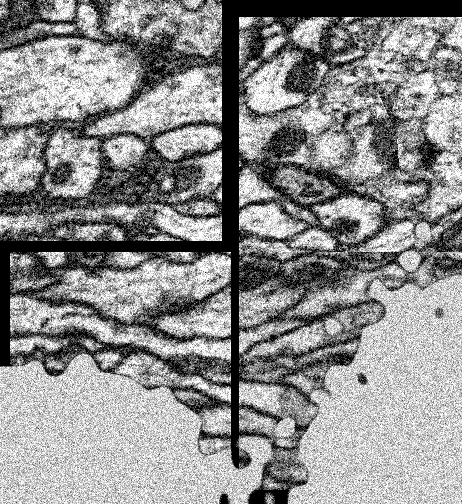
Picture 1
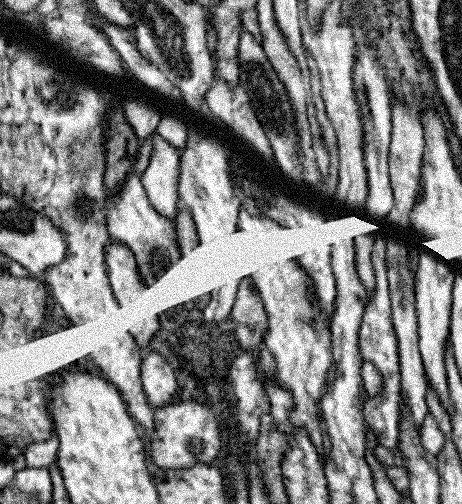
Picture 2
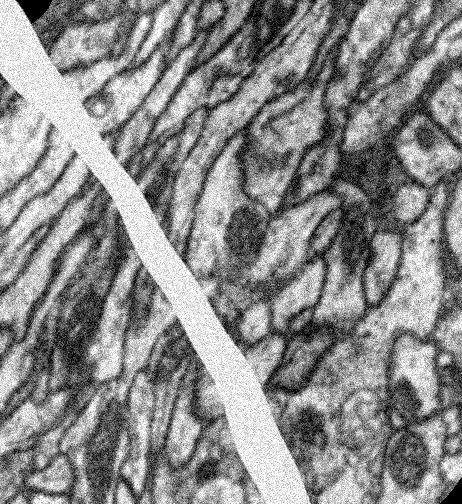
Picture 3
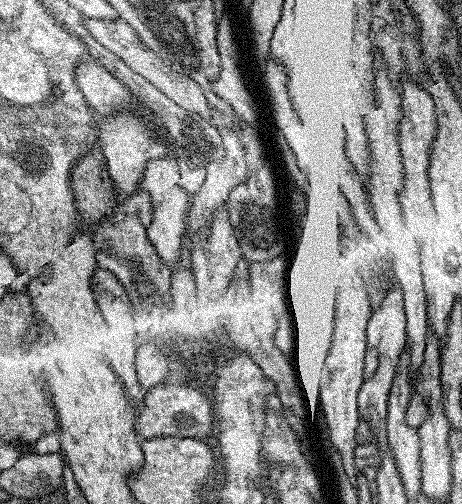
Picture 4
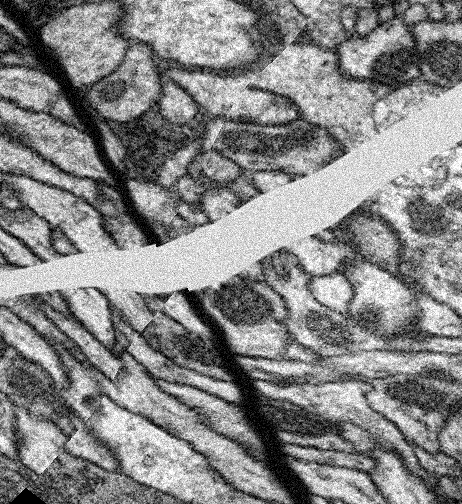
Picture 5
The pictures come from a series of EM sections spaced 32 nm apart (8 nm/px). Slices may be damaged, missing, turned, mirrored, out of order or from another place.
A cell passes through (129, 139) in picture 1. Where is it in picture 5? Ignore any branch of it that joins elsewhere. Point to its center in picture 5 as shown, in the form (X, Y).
(174, 105)

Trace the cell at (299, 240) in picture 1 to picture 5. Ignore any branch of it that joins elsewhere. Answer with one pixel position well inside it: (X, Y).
(333, 291)

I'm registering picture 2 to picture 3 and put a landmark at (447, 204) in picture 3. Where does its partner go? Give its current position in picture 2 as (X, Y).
(128, 410)

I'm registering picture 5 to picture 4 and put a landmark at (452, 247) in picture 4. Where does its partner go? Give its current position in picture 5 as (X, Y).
(121, 391)

